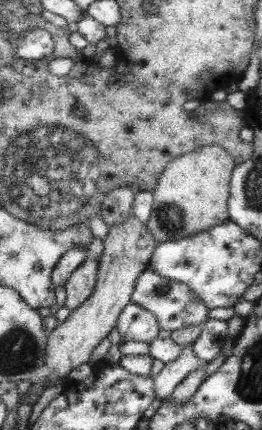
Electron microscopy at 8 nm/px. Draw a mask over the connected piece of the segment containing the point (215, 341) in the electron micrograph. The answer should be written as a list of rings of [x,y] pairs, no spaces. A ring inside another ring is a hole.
[[[209,319],[204,323],[203,333],[193,344],[194,352],[206,363],[213,361],[225,347],[225,343],[230,341],[231,336],[227,331],[227,320]]]

